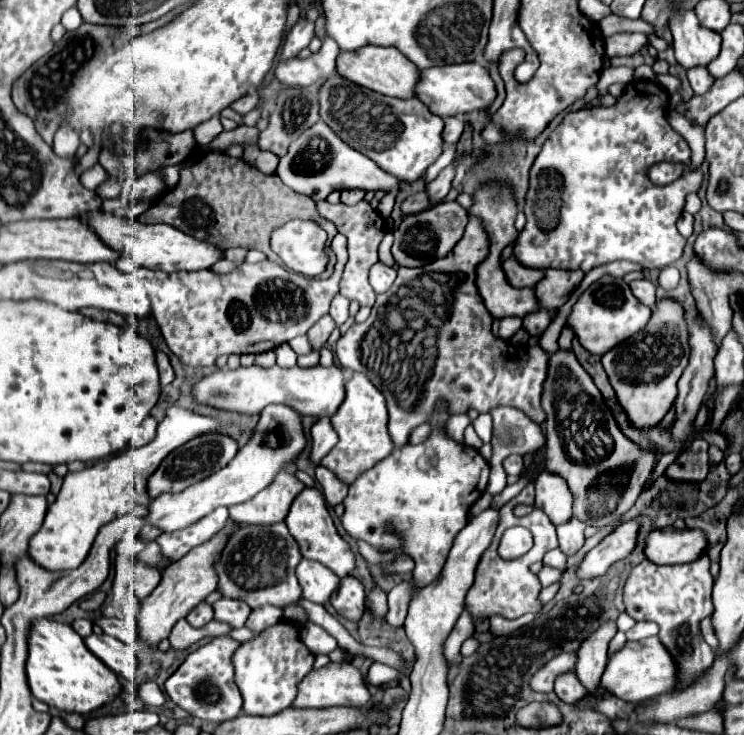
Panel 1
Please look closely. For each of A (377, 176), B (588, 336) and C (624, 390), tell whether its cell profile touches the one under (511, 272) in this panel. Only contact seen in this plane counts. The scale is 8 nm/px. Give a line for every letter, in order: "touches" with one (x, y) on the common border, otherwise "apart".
A: apart
B: apart
C: apart

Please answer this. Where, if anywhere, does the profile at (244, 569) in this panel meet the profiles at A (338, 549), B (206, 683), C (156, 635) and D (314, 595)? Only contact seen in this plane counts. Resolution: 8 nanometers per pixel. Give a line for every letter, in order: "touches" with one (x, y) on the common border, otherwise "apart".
A: touches (294, 538)
B: apart
C: touches (220, 553)
D: touches (297, 578)

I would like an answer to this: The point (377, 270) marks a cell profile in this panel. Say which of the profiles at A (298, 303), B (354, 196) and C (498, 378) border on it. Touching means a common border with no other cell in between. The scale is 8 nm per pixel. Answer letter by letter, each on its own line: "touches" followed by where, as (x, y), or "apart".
A: apart
B: apart
C: touches (392, 283)

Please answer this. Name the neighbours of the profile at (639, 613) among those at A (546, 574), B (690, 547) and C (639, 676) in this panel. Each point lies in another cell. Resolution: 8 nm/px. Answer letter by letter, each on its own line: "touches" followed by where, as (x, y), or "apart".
A: apart
B: touches (675, 564)
C: touches (672, 656)

